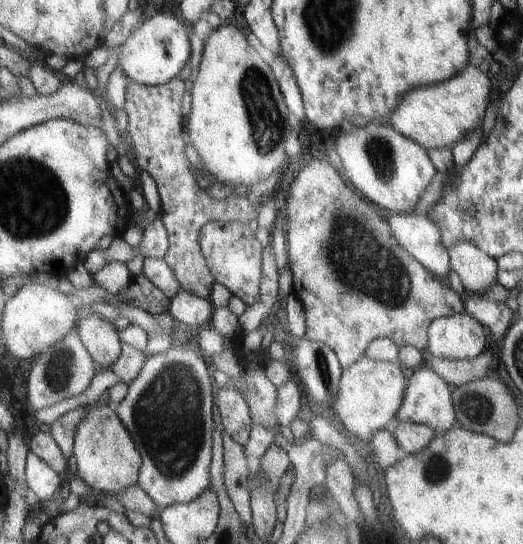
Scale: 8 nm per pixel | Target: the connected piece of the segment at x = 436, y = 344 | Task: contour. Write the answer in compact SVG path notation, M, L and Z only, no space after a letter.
M451 315L438 318L431 325L429 349L433 357L473 360L488 349L484 323L470 315Z

